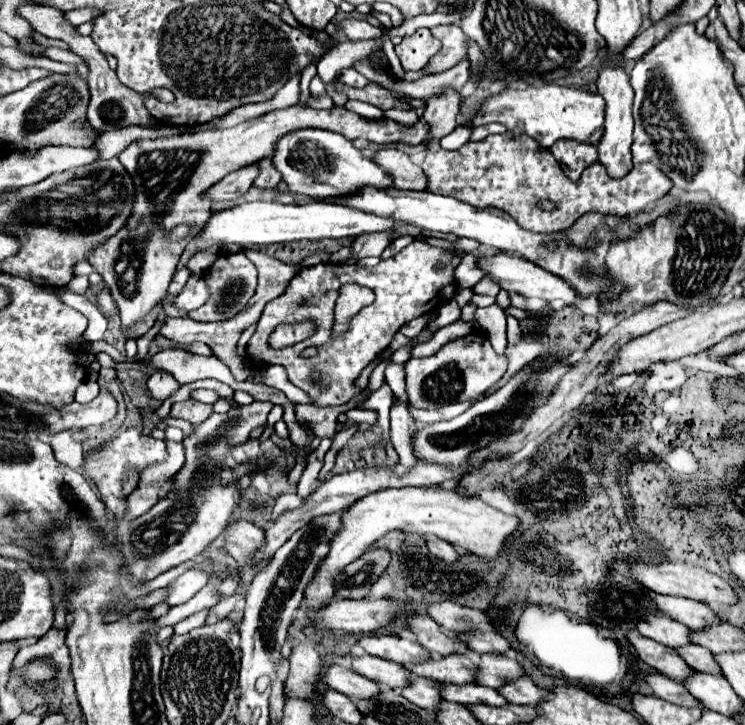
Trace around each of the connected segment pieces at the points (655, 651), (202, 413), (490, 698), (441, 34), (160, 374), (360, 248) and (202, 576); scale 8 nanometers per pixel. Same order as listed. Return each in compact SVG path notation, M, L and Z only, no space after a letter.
M630 631L626 637L634 645L638 657L644 663L652 665L654 669L658 669L662 675L676 679L676 681L682 681L688 677L688 673L694 671L688 667L688 663L684 663L684 659L680 659L680 655L676 655L676 649L664 647L648 637L642 637L638 631Z
M188 399L188 401L182 401L182 403L174 403L172 409L170 409L170 417L174 419L184 419L192 425L200 425L204 423L208 417L212 415L212 405L206 405L206 403L200 403L196 399Z
M442 685L442 695L446 701L452 703L462 703L462 705L490 705L490 707L504 707L508 701L498 695L498 691L492 691L484 685Z
M456 23L452 25L438 25L430 29L432 35L436 39L442 41L444 51L436 53L430 63L426 65L428 73L440 73L446 71L450 67L454 67L456 63L460 63L460 59L468 57L468 35L464 35L464 31L460 31L460 27Z
M164 369L154 371L148 377L148 393L158 399L158 401L166 401L168 397L172 397L176 391L180 389L180 383L176 381L176 377Z
M376 231L372 235L358 235L352 243L352 255L354 259L350 263L356 263L362 257L368 255L382 255L382 251L390 245L394 231Z
M190 569L184 575L180 575L176 581L170 583L170 595L166 597L166 603L178 605L192 599L208 581L208 573L202 569Z

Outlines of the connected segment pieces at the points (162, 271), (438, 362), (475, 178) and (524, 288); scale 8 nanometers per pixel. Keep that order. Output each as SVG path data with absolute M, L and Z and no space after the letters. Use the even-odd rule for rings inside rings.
M294 105L288 109L266 113L232 129L200 129L198 133L188 135L138 139L132 141L118 155L120 163L136 183L136 207L126 227L120 229L106 243L96 247L96 251L88 255L88 261L102 275L106 287L112 293L112 299L120 309L122 333L126 333L132 323L144 319L152 311L152 307L156 307L158 301L162 301L168 293L168 285L172 281L176 263L186 243L182 241L178 245L166 245L162 243L162 237L178 223L190 223L194 225L194 231L198 231L204 225L204 221L212 215L210 201L200 199L200 193L218 183L230 171L252 165L258 159L270 157L276 139L280 139L282 135L308 127L334 131L350 141L364 137L378 145L398 141L418 145L428 135L428 127L424 121L418 121L412 127L402 127L390 119L366 119L356 113L344 111L342 107L318 111L306 105Z
M466 335L454 339L432 357L410 359L404 363L408 401L412 407L432 405L430 409L438 409L440 405L478 399L506 373L506 367L508 359L492 351L486 335Z
M510 131L502 135L488 135L482 141L470 141L458 151L436 147L426 153L422 171L428 179L428 191L460 199L480 209L500 209L512 215L512 219L516 219L516 223L520 223L520 227L524 227L526 231L544 233L564 231L588 211L608 215L634 215L638 211L652 209L654 203L672 187L672 181L652 163L638 165L628 175L612 179L606 173L606 167L596 161L584 169L578 181L572 181L564 175L560 163L548 149L540 147L526 135L514 137ZM544 199L554 203L552 211L544 211L540 207L540 201Z
M498 253L494 257L478 259L478 265L486 271L486 275L490 275L494 281L498 281L500 287L506 289L508 293L520 293L524 297L540 297L544 301L560 299L564 305L574 305L578 301L576 291L572 291L572 287L568 287L568 283L564 283L564 279L552 275L550 271L544 271L544 269L536 267L536 263L530 263L528 259Z

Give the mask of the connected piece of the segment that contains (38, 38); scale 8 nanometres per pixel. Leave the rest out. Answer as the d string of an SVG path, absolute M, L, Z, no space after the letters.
M33 30L33 32L32 32L32 38L33 38L34 42L41 45L43 47L43 49L48 46L49 47L55 46L55 47L59 47L61 49L70 50L70 47L65 42L63 42L61 40L57 40L57 39L47 38L35 30Z

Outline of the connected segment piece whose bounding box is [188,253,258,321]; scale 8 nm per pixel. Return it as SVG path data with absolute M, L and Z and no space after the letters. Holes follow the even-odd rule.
M230 253L230 255L218 257L208 273L208 285L210 285L212 295L206 305L202 305L196 311L190 311L188 317L192 317L194 321L224 321L224 319L234 317L236 313L244 309L248 299L254 295L256 281L258 281L256 265L244 253ZM216 263L218 263L218 271L216 271Z

